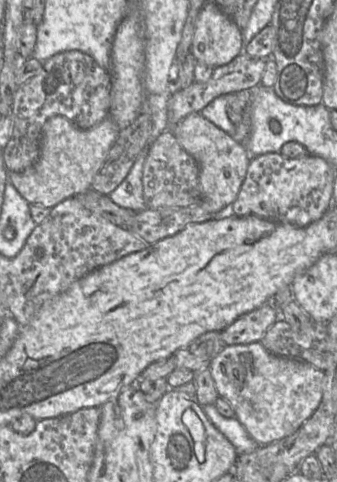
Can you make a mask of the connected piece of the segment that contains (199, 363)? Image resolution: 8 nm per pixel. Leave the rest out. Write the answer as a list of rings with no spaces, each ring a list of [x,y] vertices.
[[[206,332],[173,354],[175,366],[177,369],[189,369],[191,371],[208,368],[212,359],[225,346],[221,332]]]

